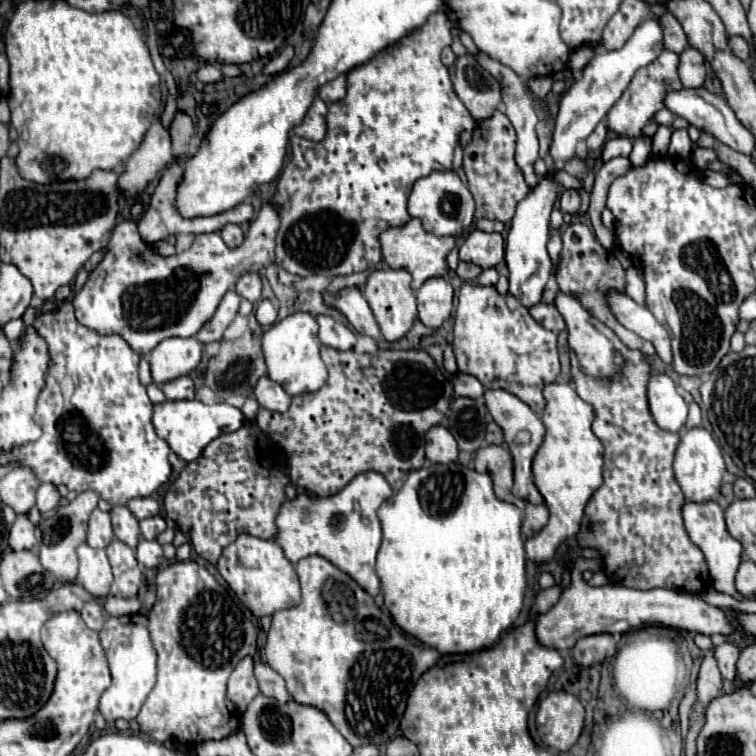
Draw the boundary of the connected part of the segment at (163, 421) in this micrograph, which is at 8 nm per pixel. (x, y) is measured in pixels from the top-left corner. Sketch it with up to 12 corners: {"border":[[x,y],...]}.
{"border":[[165,402],[153,426],[185,462],[225,432],[243,412],[225,402]]}

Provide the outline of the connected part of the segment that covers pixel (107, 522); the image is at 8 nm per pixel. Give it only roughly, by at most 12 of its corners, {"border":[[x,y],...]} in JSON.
{"border":[[93,510],[87,528],[87,544],[105,548],[113,540],[111,518]]}

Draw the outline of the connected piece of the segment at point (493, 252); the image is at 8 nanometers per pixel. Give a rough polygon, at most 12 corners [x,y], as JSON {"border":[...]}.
{"border":[[473,230],[459,260],[481,268],[503,262],[501,234]]}

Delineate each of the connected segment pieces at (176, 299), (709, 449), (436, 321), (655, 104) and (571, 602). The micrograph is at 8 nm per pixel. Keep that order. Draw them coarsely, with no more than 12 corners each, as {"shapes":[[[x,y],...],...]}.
{"shapes":[[[265,204],[239,248],[217,232],[165,258],[119,222],[73,298],[139,356],[195,336],[239,276],[275,260]],[[705,428],[681,434],[673,472],[685,500],[719,496],[721,448]],[[431,278],[417,292],[419,320],[439,328],[453,310],[453,286]],[[663,50],[633,76],[607,130],[641,136],[665,96],[683,88],[679,56]],[[579,557],[571,586],[535,616],[537,640],[573,648],[589,634],[661,624],[731,634],[725,610],[667,588],[589,586]]]}

